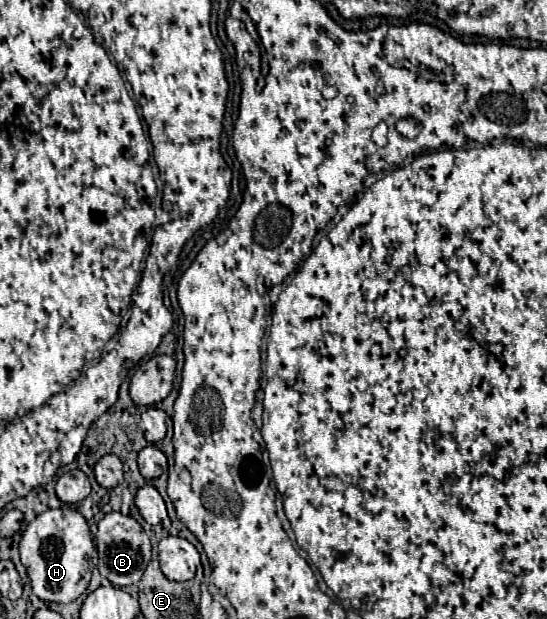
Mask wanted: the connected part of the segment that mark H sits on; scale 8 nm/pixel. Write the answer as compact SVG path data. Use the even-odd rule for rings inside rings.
M59 507L37 515L23 531L19 551L21 551L21 563L25 565L27 575L31 579L33 593L39 599L55 603L71 603L85 593L91 579L87 553L95 551L95 547L89 525L79 511L73 511L69 507Z

